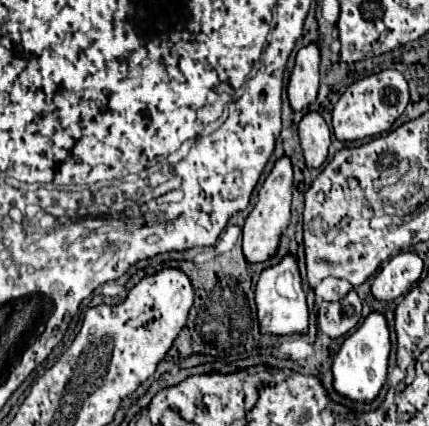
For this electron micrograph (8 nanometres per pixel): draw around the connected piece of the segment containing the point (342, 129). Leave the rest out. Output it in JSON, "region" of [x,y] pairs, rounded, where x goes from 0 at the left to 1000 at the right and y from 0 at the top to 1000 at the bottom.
{"region":[[[890,164],[886,174],[867,174],[830,197],[821,197],[783,239],[774,258],[774,305],[779,319],[797,333],[848,329],[890,310],[904,310],[928,272],[942,268],[956,239],[951,192],[923,164]]]}

